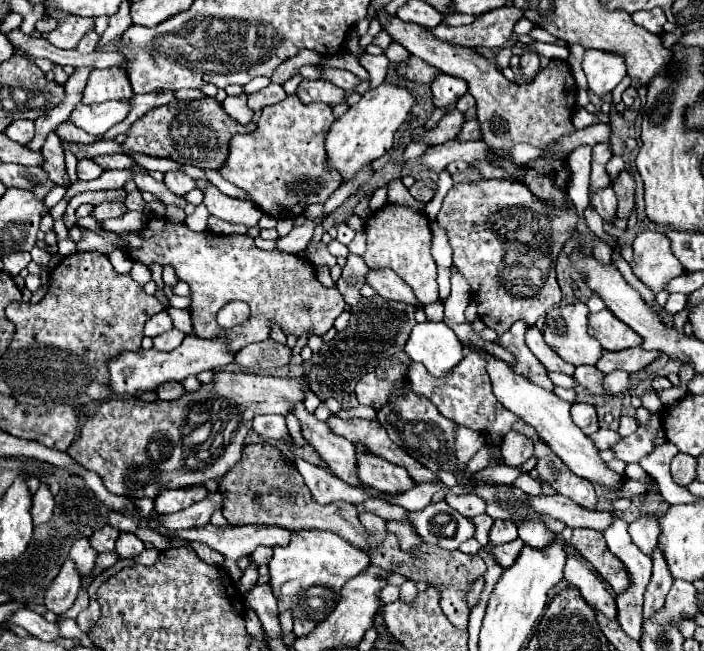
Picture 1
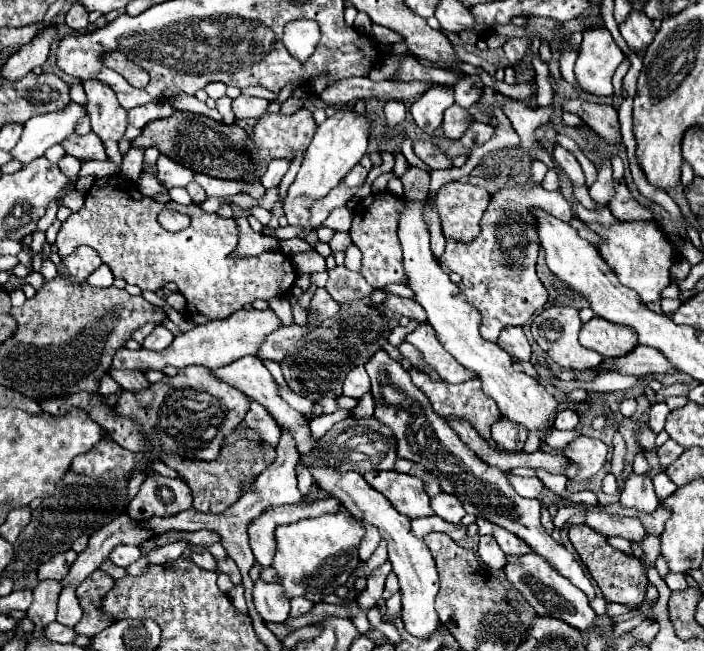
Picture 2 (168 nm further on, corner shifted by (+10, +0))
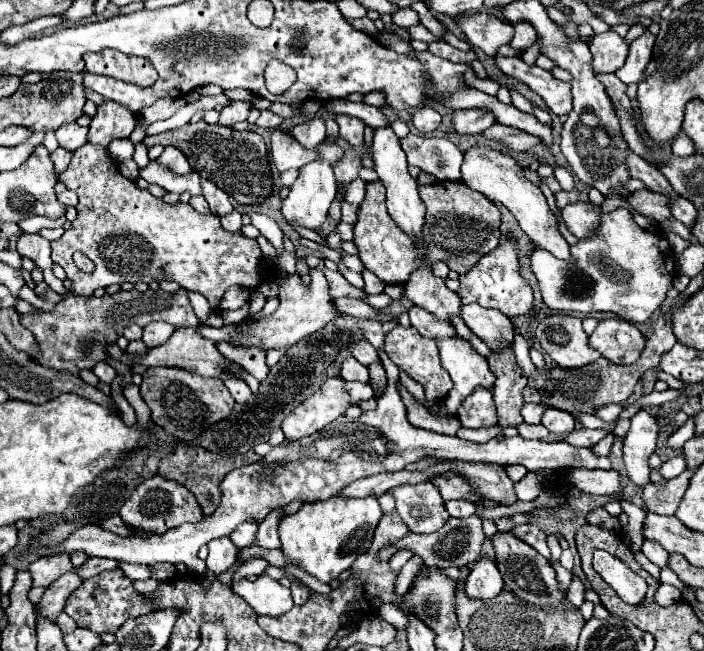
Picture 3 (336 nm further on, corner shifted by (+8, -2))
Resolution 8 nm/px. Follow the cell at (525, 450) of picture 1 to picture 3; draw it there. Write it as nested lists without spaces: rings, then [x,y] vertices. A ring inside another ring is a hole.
[[[513,350],[493,352],[489,358],[489,368],[495,372],[497,382],[493,388],[493,398],[497,406],[499,426],[519,426],[523,424],[523,388],[527,386],[527,376],[517,366]]]

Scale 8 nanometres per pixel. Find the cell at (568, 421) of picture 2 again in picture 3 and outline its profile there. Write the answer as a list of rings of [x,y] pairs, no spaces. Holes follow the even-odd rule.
[[[549,408],[545,414],[543,414],[543,420],[541,424],[555,432],[555,434],[565,434],[565,432],[571,432],[575,428],[575,418],[569,414],[569,412],[561,412],[557,408]]]

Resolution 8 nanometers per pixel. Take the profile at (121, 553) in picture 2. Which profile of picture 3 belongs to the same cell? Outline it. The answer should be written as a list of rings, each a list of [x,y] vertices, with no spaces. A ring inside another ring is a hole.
[[[87,558],[87,562],[79,568],[79,576],[83,578],[93,578],[101,572],[107,570],[117,570],[119,562],[117,560],[109,560],[109,558]]]

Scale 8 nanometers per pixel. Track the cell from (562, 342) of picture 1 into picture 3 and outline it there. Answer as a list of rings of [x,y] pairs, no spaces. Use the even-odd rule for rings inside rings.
[[[553,314],[543,318],[535,330],[535,340],[561,368],[583,368],[601,358],[587,342],[581,318],[575,316]]]

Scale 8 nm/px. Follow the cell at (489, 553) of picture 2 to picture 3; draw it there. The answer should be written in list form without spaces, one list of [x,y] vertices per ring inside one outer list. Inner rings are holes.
[[[481,558],[471,568],[471,574],[465,584],[465,592],[471,598],[493,598],[503,590],[503,578],[495,564],[495,558]]]

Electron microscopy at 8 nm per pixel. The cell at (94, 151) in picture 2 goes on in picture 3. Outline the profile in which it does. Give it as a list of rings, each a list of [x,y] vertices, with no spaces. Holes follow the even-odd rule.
[[[71,122],[71,124],[61,126],[61,128],[55,132],[55,136],[57,136],[57,140],[59,140],[59,144],[61,144],[63,148],[67,148],[69,152],[75,152],[75,150],[81,148],[83,144],[87,144],[87,132],[89,132],[89,128],[81,128],[79,124]]]

